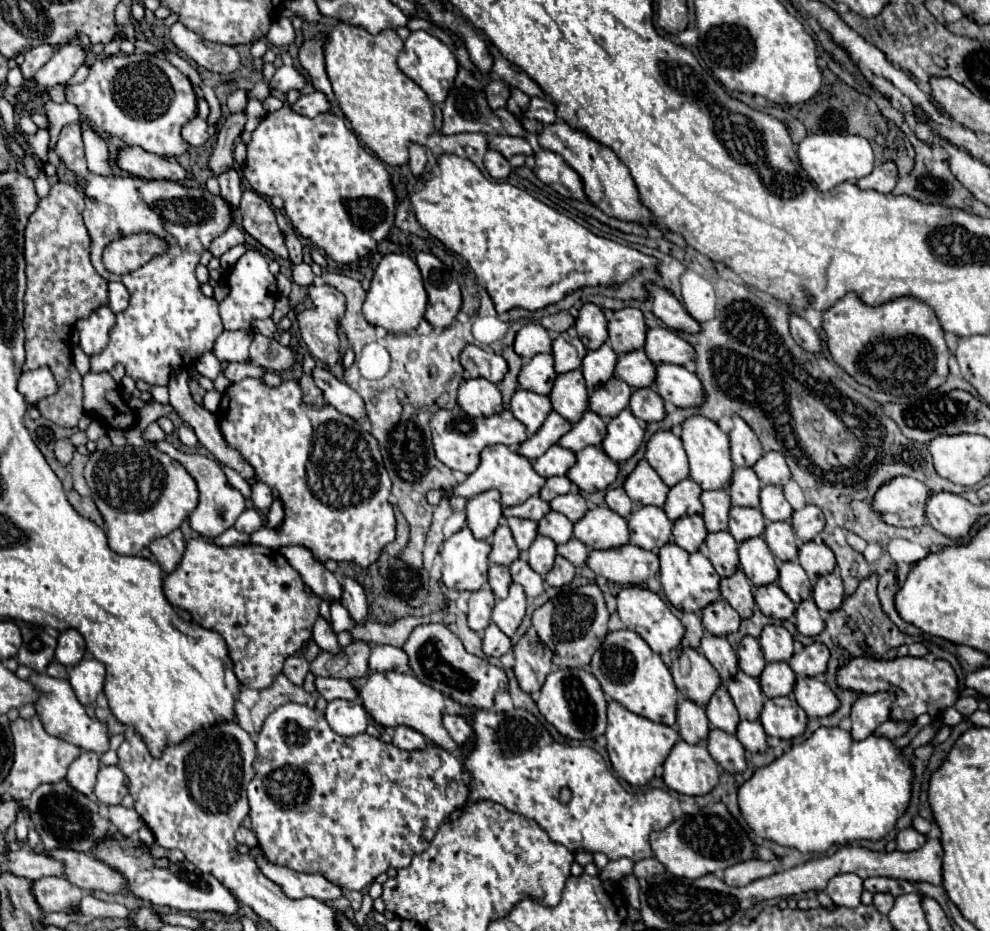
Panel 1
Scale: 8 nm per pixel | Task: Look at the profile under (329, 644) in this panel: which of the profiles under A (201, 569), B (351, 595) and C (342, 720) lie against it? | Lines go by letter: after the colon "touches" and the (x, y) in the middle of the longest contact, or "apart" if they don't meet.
A: touches (312, 626)
B: apart
C: apart

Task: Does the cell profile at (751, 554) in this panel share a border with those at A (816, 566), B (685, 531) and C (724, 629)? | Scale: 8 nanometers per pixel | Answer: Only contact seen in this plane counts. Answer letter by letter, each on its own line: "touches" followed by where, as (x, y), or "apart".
A: apart
B: apart
C: apart

